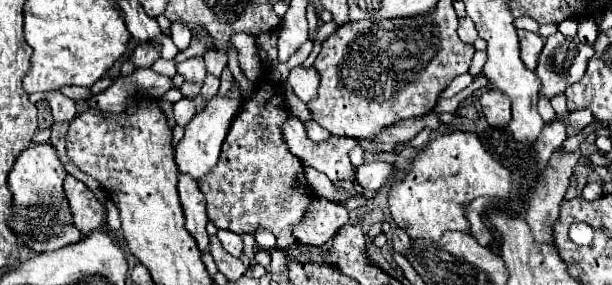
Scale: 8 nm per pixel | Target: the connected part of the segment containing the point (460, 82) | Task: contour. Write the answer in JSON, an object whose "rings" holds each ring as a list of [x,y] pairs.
{"rings":[[[465,74],[465,76],[457,76],[457,78],[455,78],[455,80],[441,92],[441,96],[443,96],[443,98],[451,98],[451,96],[459,94],[463,88],[467,88],[471,82],[473,82],[473,78],[471,78],[469,74]]]}

